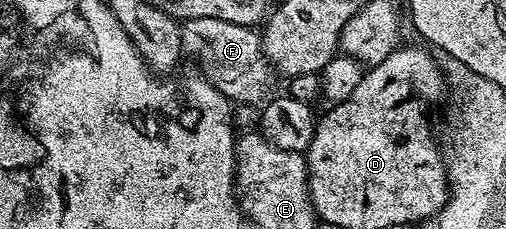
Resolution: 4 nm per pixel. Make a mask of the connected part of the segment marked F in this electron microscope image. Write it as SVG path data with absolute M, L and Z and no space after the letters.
M216 17L187 19L181 24L180 28L182 31L183 52L187 56L191 55L198 62L199 68L197 67L197 70L209 83L213 83L215 89L220 93L224 93L227 99L235 104L258 102L258 104L261 104L271 94L269 91L274 87L276 72L266 54L262 52L262 36L255 28L232 25L232 21L220 21Z

